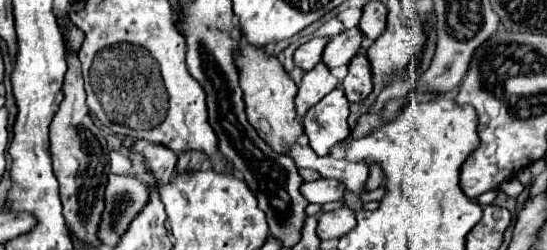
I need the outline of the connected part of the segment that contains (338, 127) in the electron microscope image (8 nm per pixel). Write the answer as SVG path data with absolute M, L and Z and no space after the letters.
M341 87L333 89L307 111L303 127L309 137L309 145L317 155L329 155L331 147L335 143L341 143L351 133L347 117L349 101Z

